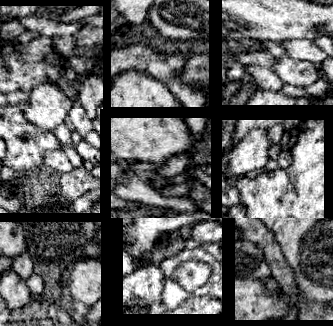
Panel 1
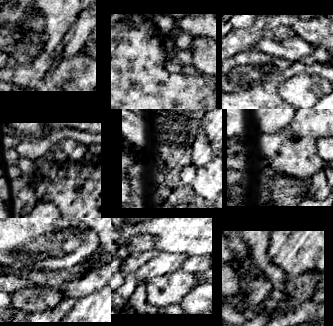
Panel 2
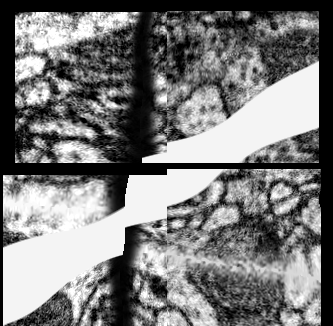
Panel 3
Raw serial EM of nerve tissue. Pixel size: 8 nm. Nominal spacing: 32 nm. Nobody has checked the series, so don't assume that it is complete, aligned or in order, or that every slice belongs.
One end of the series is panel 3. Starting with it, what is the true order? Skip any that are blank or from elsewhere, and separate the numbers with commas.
3, 1, 2

